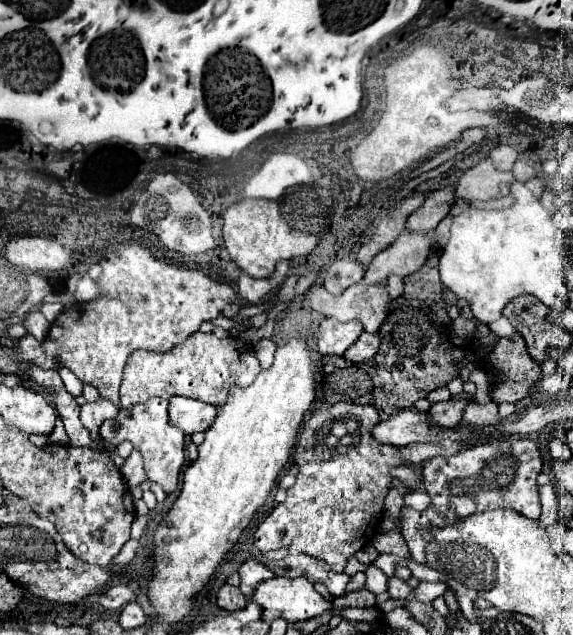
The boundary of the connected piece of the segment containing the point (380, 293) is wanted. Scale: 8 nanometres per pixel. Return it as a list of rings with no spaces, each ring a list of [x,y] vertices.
[[[363,283],[352,285],[342,295],[330,295],[324,287],[312,287],[306,293],[308,305],[316,311],[322,311],[326,317],[338,321],[360,319],[368,333],[376,333],[384,323],[388,305],[392,297],[388,293],[388,283],[366,286]]]

